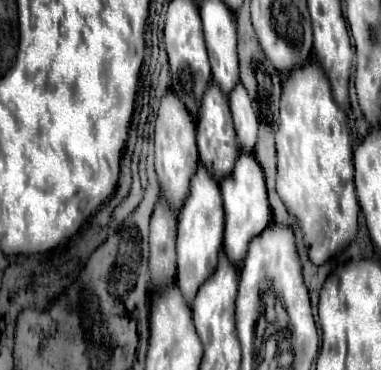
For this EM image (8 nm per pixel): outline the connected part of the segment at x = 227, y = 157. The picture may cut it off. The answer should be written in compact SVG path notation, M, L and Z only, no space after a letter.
M208 85L206 93L204 93L204 101L198 113L198 127L196 127L196 141L198 141L198 155L200 155L200 163L208 167L208 171L216 177L222 179L228 173L232 173L234 169L234 161L238 155L238 141L236 141L236 131L232 125L232 113L228 109L228 97L224 97L224 93L220 93L220 89L216 89L216 85Z

